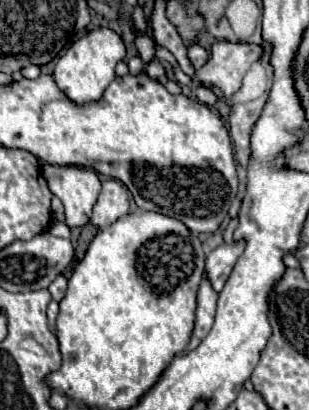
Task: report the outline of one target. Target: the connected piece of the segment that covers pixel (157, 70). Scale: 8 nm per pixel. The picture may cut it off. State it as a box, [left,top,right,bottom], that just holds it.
[147,60,167,82]

